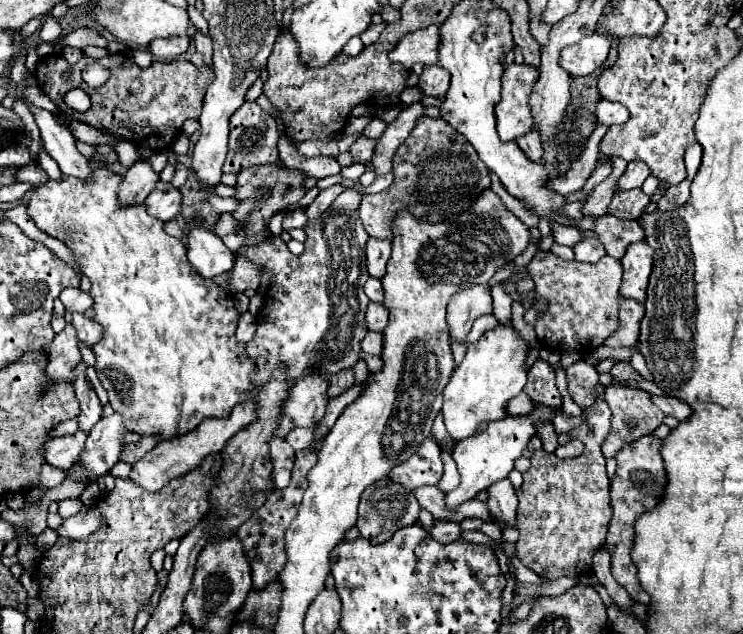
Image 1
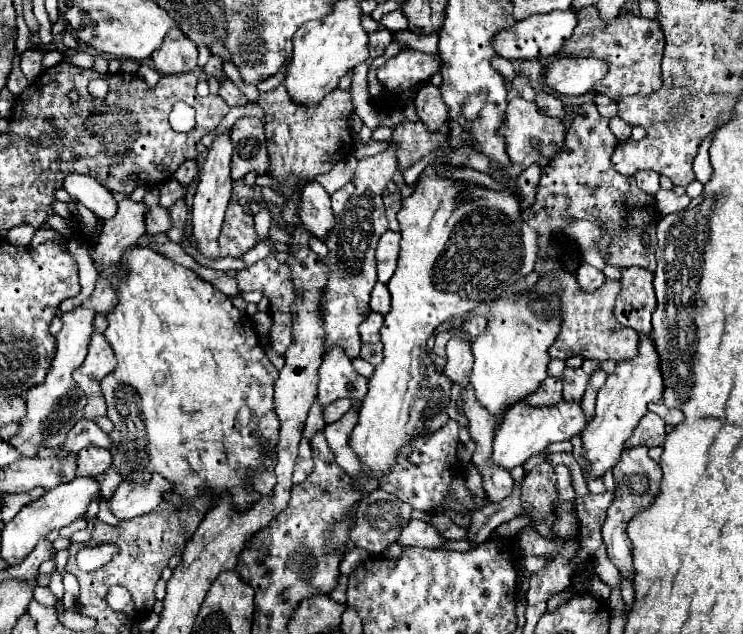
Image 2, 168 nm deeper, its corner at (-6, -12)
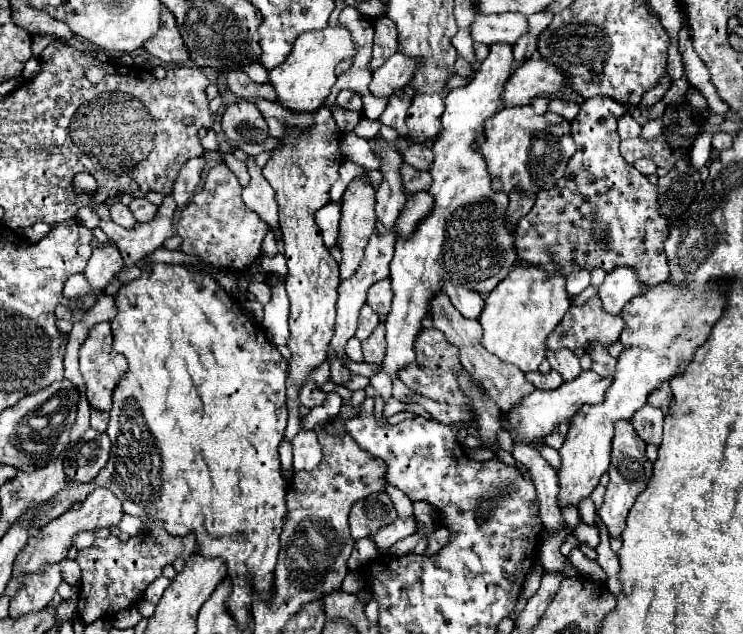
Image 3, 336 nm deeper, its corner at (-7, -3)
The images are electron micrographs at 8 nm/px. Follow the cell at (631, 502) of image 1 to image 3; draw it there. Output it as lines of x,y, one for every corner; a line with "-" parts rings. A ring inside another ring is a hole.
616,421
614,423
614,439
612,439
612,461
610,461
610,483
608,483
608,491
604,495
604,503
600,507
600,517
606,523
610,535
620,537
628,511
632,509
638,493
646,487
646,483
650,481
652,475
652,463
646,457
646,443
638,437
638,433
634,431
630,421

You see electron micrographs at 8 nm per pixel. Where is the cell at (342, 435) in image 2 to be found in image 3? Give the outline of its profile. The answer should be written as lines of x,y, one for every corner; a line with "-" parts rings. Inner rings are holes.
388,485
388,487
386,487
386,493
388,493
388,497
390,497
392,503
394,503
394,509
396,509
396,513
398,513
398,519
406,519
406,517
412,517
412,515
414,515
412,501
410,501
400,489

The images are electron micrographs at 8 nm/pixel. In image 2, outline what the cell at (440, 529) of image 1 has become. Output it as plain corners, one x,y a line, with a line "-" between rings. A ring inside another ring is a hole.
421,520
409,522
397,542
403,546
425,546
425,548
441,548
443,544
447,544
447,540
439,536
439,532
433,526

